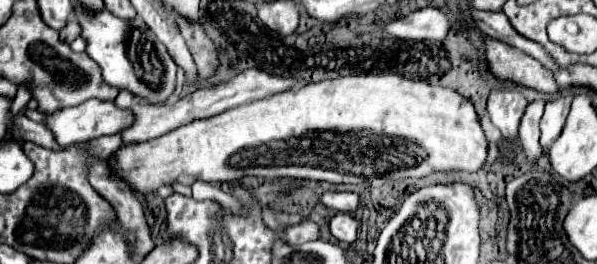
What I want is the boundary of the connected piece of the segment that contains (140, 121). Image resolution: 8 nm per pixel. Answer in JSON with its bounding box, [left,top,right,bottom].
[114,70,304,144]

